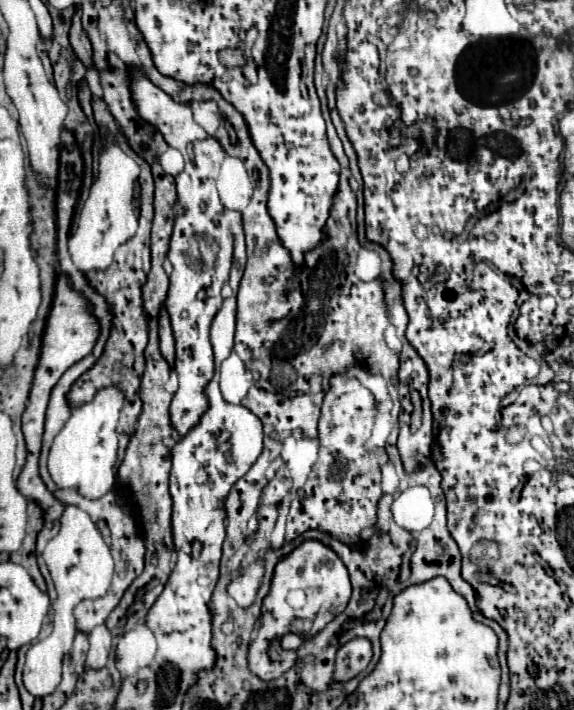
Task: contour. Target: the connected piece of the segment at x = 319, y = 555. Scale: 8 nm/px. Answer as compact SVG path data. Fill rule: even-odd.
M308 539L300 543L292 553L284 555L274 567L270 591L262 601L258 635L248 649L250 671L264 681L272 681L295 667L298 664L296 652L282 649L280 638L292 630L296 632L297 623L299 633L315 629L317 634L340 611L346 609L350 595L352 595L352 585L348 569L344 567L344 561L328 545L316 539ZM298 593L302 593L302 601L296 601Z

